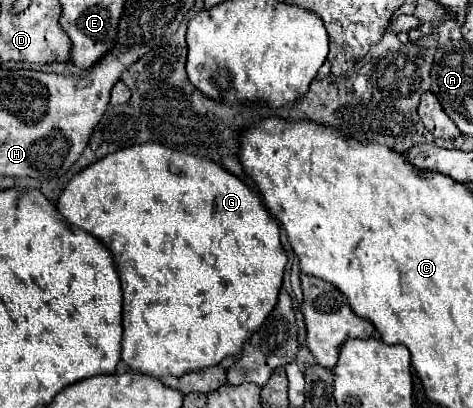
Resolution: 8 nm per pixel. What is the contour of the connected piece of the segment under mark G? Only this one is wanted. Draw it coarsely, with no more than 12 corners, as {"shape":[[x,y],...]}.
{"shape":[[161,143],[57,211],[113,255],[121,359],[237,355],[287,255],[241,179]]}

